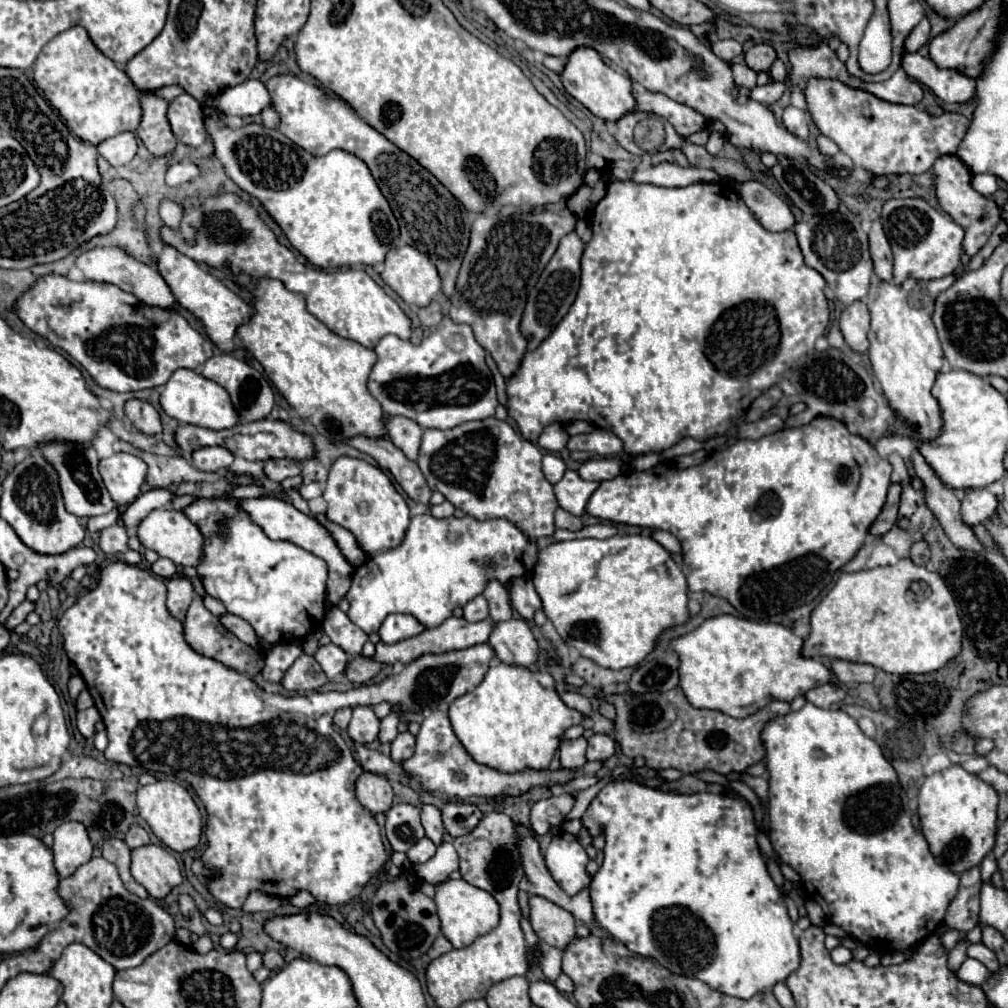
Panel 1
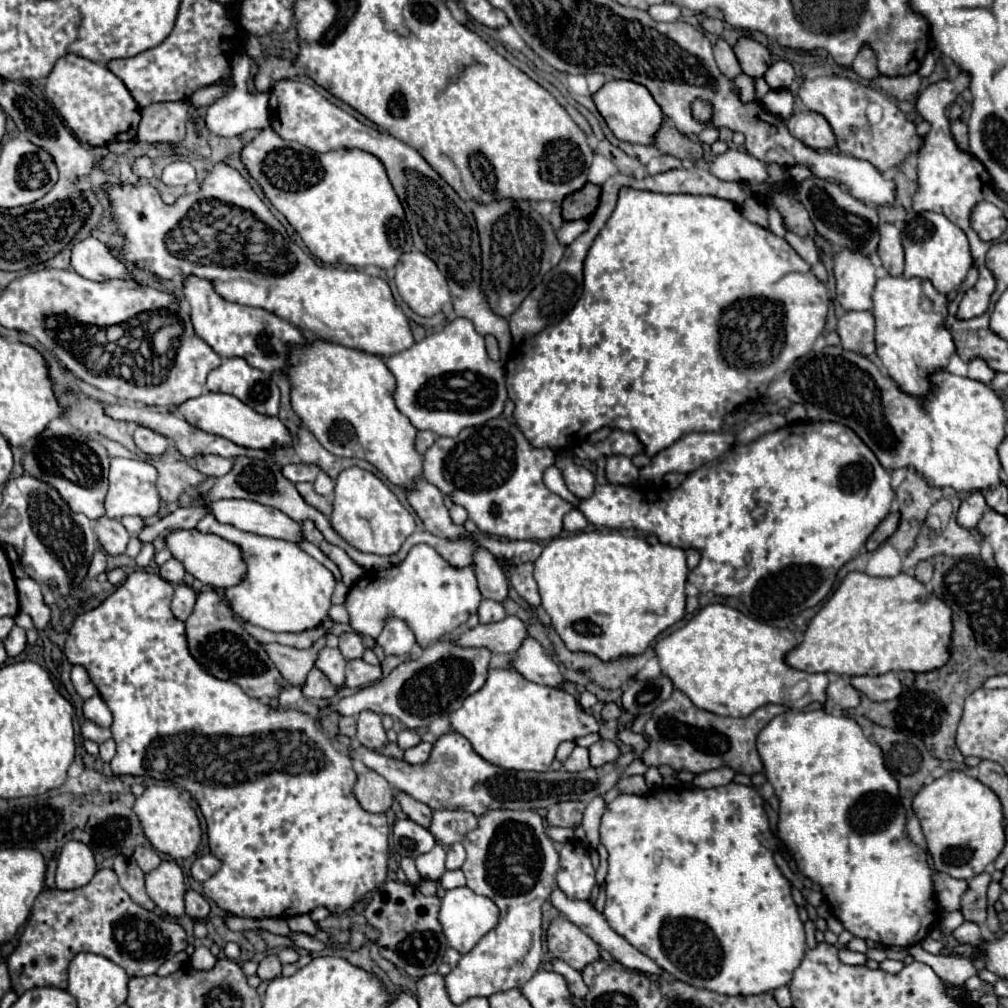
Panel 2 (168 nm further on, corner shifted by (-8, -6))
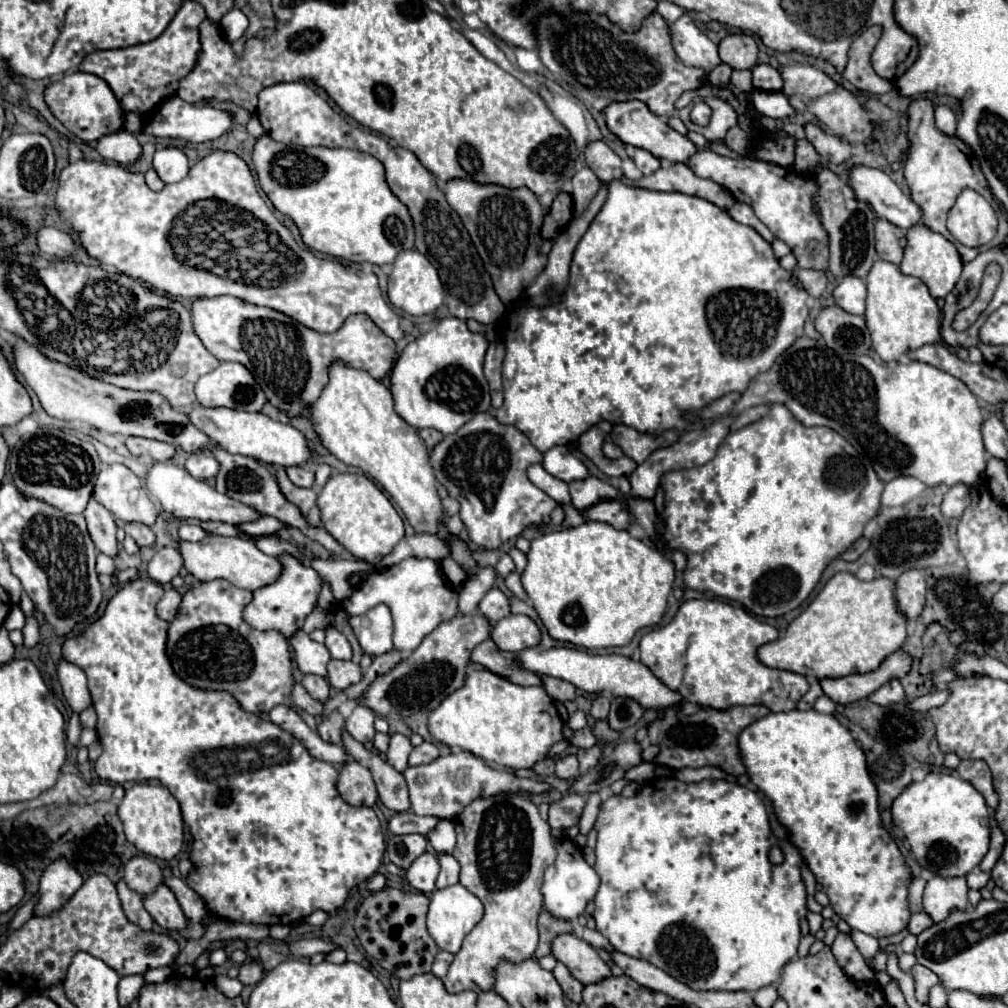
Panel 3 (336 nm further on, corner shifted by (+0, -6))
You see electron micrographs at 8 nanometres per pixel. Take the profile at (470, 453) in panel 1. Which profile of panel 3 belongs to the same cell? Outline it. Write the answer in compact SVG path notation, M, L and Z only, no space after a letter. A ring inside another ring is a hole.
M491 413L475 415L475 419L465 423L459 431L447 435L443 443L439 443L439 447L433 447L431 451L431 465L435 469L437 481L447 487L451 497L459 499L459 513L467 527L469 539L485 549L499 549L503 543L519 537L521 531L527 529L527 525L531 523L549 523L549 515L557 507L557 503L527 479L525 471L531 463L541 463L541 453L517 427L501 425Z

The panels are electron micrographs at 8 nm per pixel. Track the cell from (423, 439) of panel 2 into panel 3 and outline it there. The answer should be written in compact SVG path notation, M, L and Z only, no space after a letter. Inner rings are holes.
M421 429L421 431L419 431L419 437L425 441L425 445L427 445L429 449L433 449L437 443L441 443L441 441L445 439L445 435L439 433L439 431L435 431L435 429Z

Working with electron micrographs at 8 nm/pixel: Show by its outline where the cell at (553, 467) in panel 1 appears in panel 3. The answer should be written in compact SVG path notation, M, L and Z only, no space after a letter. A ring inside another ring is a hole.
M539 463L537 465L529 465L527 469L527 477L539 487L543 489L549 497L553 497L557 503L561 505L569 505L571 503L571 497L569 497L569 489L567 489L567 483L549 475Z

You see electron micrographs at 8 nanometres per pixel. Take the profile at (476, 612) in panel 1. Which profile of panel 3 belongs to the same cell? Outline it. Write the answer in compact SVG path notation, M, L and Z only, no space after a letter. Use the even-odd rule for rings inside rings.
M493 587L481 599L479 613L487 615L487 619L491 619L491 623L497 623L497 621L501 621L503 617L507 617L511 613L511 603L509 603L509 599L497 587Z

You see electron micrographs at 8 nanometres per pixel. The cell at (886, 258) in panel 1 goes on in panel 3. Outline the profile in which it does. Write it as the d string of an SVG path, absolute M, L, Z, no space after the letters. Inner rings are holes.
M879 219L875 223L875 239L877 239L877 253L879 253L879 257L899 265L901 259L903 259L905 243L907 243L905 231L895 227L887 219Z

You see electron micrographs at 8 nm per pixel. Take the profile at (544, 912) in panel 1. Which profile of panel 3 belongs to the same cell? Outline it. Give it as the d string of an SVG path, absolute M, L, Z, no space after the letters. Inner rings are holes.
M559 935L553 941L553 957L569 967L569 971L583 983L593 985L611 977L609 965L597 955L597 951L575 935Z

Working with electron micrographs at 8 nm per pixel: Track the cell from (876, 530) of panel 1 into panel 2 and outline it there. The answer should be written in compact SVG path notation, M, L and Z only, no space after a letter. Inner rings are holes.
M899 511L891 513L887 519L883 519L881 525L875 529L875 533L869 537L869 543L865 545L867 551L875 551L883 541L887 541L887 537L891 537L895 533L895 529L899 527L899 519L901 519Z

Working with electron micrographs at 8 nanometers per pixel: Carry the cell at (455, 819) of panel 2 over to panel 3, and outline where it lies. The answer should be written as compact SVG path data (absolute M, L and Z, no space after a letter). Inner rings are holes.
M403 811L403 813L395 813L389 823L387 829L393 835L407 835L407 833L421 833L427 835L427 831L431 831L431 827L435 827L439 819L423 819L411 811Z

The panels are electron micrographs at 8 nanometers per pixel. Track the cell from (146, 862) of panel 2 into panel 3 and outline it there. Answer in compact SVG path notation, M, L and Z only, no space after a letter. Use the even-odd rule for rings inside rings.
M137 855L127 861L123 879L129 885L129 889L137 891L141 897L147 897L163 883L163 873L153 859L145 855Z

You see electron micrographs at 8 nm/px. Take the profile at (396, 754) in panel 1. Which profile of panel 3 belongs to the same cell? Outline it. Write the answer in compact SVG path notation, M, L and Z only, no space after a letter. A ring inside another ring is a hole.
M423 743L419 747L415 747L409 755L409 765L425 765L431 763L439 757L439 747L435 743Z

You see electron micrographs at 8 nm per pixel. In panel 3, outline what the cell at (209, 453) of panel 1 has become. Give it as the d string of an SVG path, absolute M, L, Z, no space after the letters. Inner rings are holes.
M197 451L193 453L187 461L185 461L185 469L195 477L195 479L211 479L217 475L219 471L219 463L217 459L213 457L213 453L209 451Z

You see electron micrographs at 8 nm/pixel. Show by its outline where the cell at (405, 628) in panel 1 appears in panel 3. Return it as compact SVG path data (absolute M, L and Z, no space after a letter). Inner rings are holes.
M377 605L363 615L349 617L349 627L367 655L383 655L393 649L393 619L387 605Z

